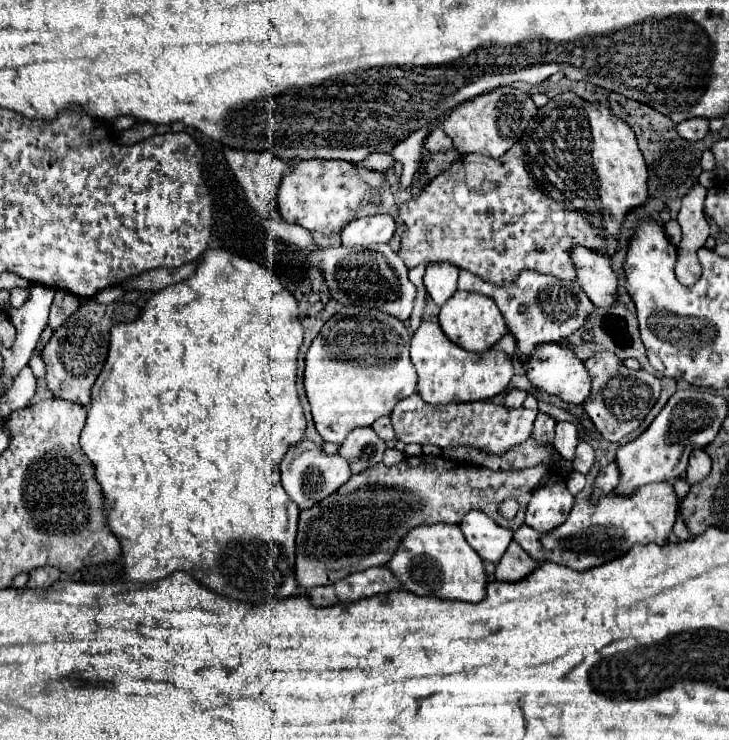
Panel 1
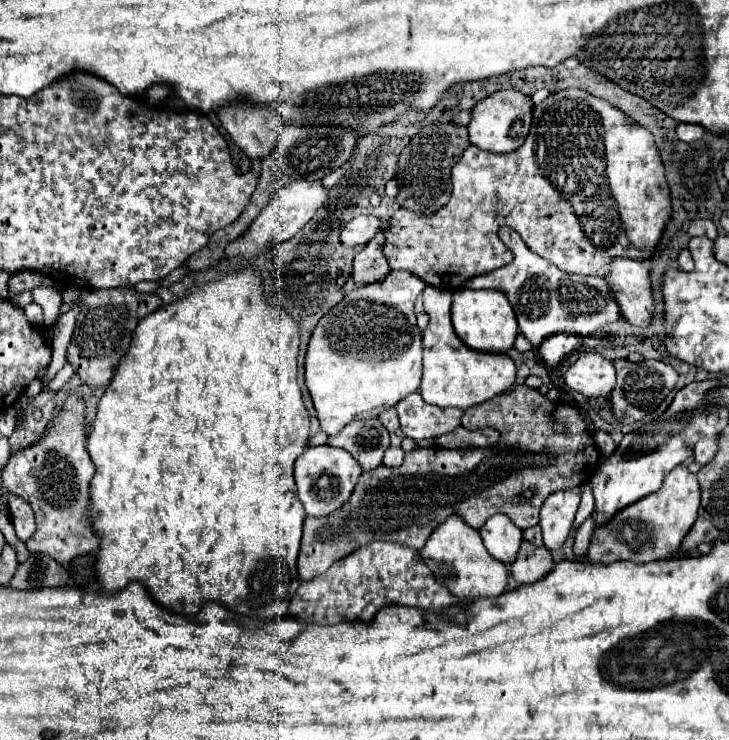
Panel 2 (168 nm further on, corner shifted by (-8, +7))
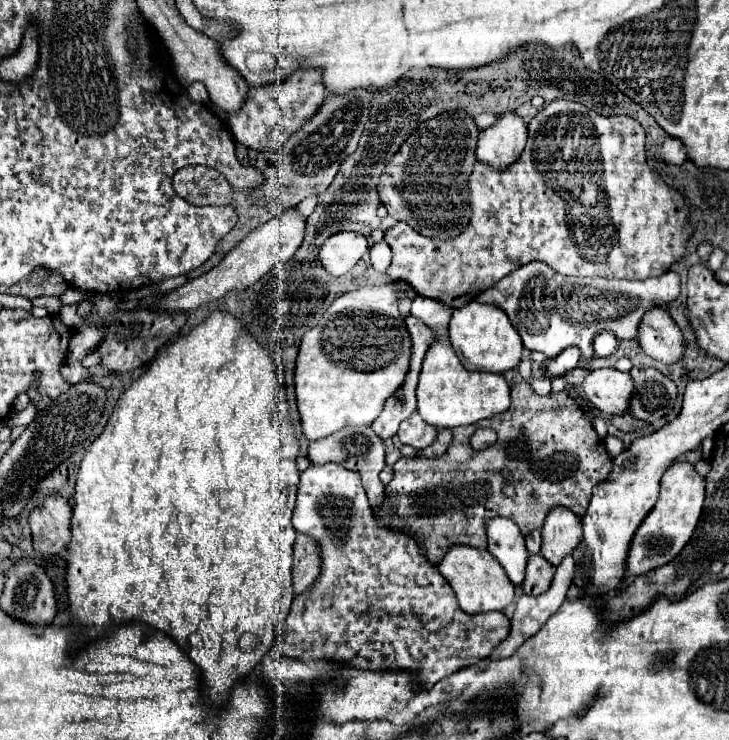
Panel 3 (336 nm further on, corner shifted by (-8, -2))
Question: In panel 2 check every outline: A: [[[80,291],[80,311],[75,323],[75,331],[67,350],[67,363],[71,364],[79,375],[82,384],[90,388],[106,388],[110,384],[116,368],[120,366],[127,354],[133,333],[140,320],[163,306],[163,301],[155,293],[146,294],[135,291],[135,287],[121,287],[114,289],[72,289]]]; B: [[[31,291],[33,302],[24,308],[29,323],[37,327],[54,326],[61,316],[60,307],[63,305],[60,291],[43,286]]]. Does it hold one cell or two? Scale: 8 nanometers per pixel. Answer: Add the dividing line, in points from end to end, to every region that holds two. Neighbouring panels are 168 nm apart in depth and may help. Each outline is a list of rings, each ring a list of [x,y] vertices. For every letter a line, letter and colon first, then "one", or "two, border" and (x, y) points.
A: one
B: two, border (33, 302), (42, 310), (43, 326)

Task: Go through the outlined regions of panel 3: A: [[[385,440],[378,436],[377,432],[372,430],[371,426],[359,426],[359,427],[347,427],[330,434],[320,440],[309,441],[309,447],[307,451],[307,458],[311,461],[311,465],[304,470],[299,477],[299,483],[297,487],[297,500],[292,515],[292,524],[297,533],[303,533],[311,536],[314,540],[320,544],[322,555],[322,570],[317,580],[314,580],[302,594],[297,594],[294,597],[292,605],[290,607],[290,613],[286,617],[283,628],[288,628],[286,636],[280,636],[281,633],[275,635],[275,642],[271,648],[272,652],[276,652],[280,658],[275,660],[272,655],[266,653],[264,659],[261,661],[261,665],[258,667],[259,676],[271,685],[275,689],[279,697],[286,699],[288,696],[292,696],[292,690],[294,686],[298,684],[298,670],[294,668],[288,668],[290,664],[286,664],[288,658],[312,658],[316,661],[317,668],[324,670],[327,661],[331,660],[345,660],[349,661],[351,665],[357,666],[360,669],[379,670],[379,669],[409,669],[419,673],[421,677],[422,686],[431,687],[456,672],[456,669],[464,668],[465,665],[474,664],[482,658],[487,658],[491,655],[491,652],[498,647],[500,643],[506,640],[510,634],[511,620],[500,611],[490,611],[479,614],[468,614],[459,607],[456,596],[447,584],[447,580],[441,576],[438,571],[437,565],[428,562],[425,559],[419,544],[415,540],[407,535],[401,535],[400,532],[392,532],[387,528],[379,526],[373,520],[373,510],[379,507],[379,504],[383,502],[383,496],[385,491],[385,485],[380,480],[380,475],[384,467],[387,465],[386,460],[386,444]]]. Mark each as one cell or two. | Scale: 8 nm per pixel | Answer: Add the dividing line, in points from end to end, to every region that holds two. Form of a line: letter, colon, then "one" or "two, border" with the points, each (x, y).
A: two, border (311, 463), (336, 461), (349, 469), (355, 470), (360, 477), (362, 487), (372, 510)

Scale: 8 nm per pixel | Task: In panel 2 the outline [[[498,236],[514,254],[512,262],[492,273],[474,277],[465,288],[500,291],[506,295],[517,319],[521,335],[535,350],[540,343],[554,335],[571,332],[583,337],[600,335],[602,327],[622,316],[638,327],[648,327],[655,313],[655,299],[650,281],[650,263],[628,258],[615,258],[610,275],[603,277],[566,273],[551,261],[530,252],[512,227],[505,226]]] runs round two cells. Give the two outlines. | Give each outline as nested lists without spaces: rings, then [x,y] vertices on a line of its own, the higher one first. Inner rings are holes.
[[[505,226],[499,230],[498,236],[511,248],[514,254],[512,262],[492,273],[468,280],[465,288],[500,291],[506,295],[521,335],[530,341],[534,350],[544,339],[564,332],[578,334],[581,338],[600,335],[604,325],[618,321],[623,316],[605,278],[562,271],[551,261],[530,252],[512,227]]]
[[[615,258],[610,275],[605,277],[624,319],[638,327],[648,327],[655,313],[655,299],[650,281],[650,263]]]

